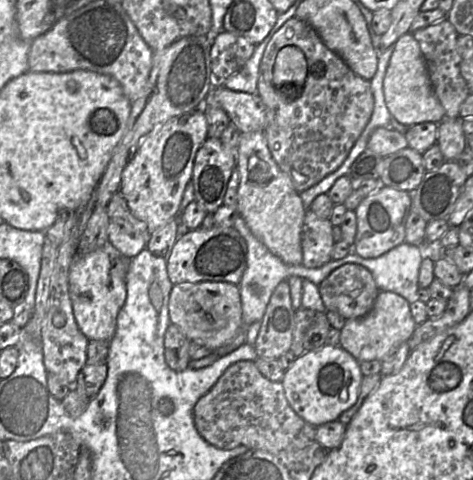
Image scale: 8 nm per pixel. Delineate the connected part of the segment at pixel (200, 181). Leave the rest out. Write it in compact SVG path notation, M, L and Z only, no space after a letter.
M207 137L197 151L191 182L194 185L195 200L208 214L213 214L223 205L235 166L235 151L224 147L219 138Z

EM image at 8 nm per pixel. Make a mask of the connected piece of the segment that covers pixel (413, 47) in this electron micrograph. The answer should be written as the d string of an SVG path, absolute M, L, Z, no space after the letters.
M407 33L401 36L393 47L383 80L385 103L390 114L406 126L424 122L439 124L445 119L445 111L434 94L419 43L412 33Z

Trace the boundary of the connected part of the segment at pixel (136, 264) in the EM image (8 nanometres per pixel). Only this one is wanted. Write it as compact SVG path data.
M143 249L138 255L128 261L128 269L131 271L131 281L137 282L141 279L143 282L156 283L161 290L171 291L173 284L168 278L167 274L167 257L155 256L148 249Z

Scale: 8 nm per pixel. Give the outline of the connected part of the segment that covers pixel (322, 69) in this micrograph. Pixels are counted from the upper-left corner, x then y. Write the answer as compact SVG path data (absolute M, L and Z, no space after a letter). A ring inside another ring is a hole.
M296 16L287 20L267 44L259 68L257 94L266 109L264 133L270 153L298 193L316 185L342 165L368 124L374 109L370 81L355 74L339 55L325 45L309 24ZM286 46L299 48L307 61L307 77L300 89L294 85L277 87L274 83L274 63L278 52Z

